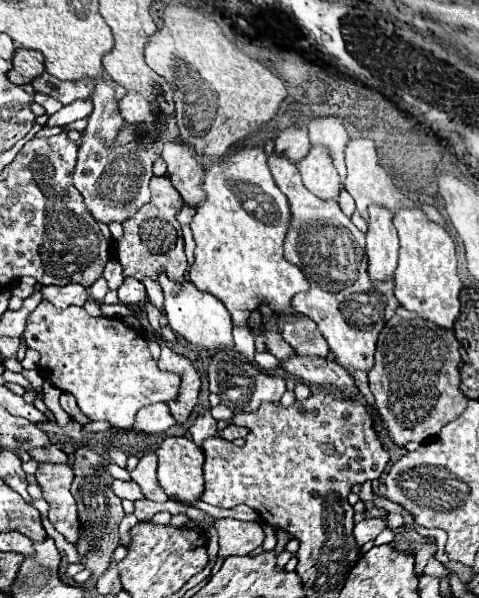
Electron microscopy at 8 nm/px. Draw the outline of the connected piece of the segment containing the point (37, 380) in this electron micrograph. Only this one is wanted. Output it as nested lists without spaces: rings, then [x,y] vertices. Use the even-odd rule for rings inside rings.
[[[23,369],[21,374],[31,383],[34,389],[36,389],[38,392],[42,392],[42,393],[37,393],[37,395],[39,398],[43,399],[44,394],[42,386],[45,381],[45,378],[41,376],[41,372],[39,372],[38,369],[35,370]]]

